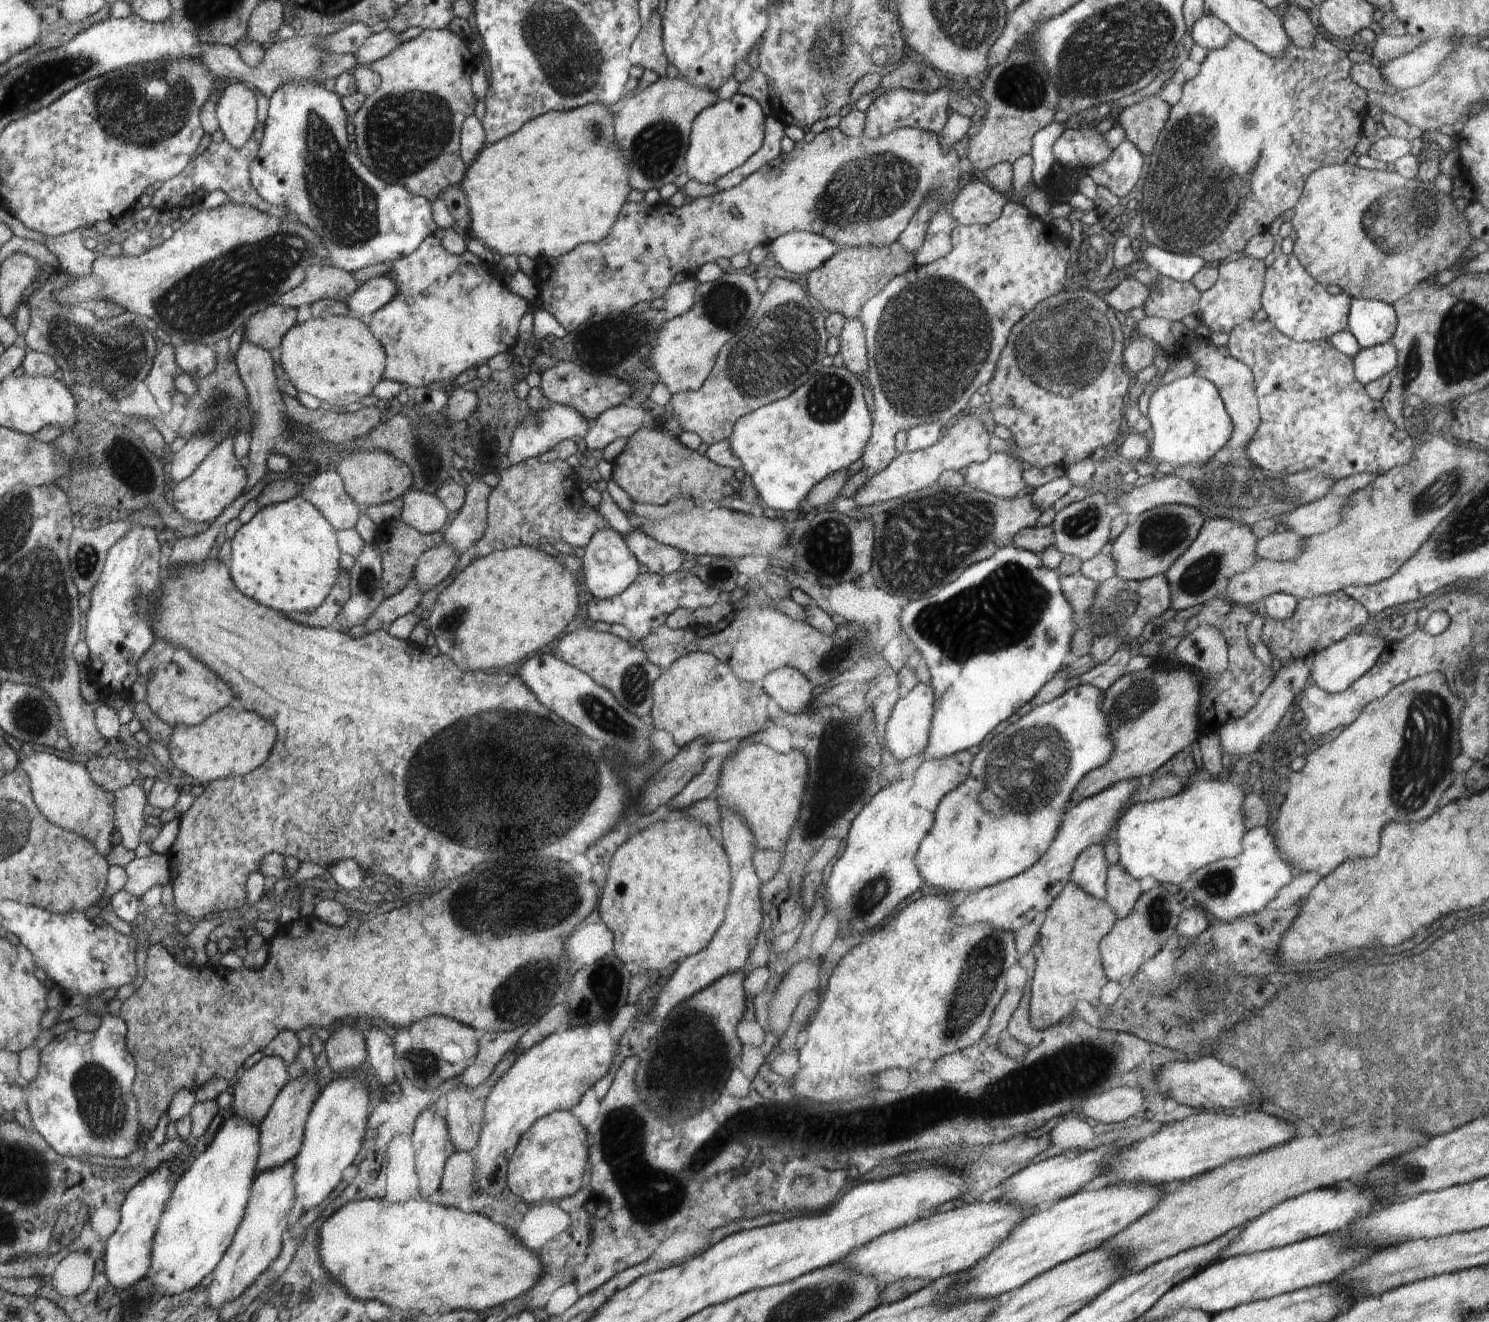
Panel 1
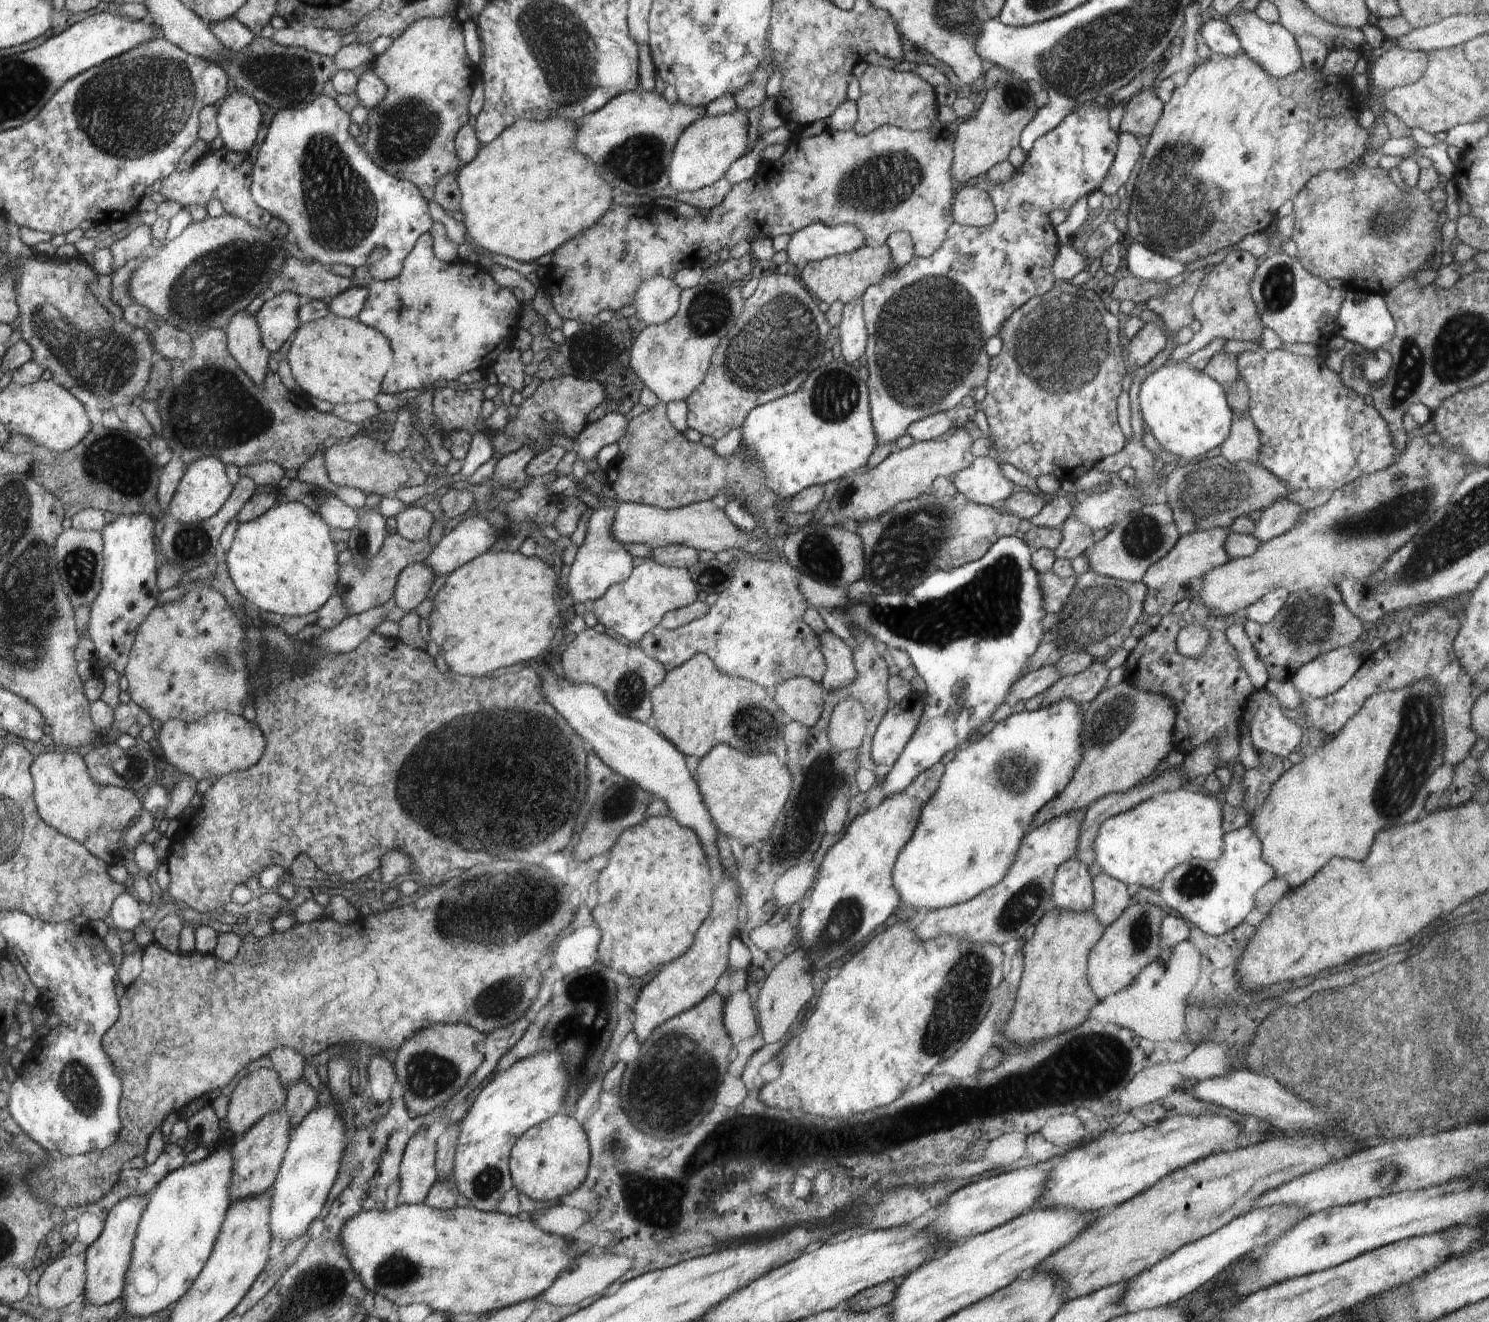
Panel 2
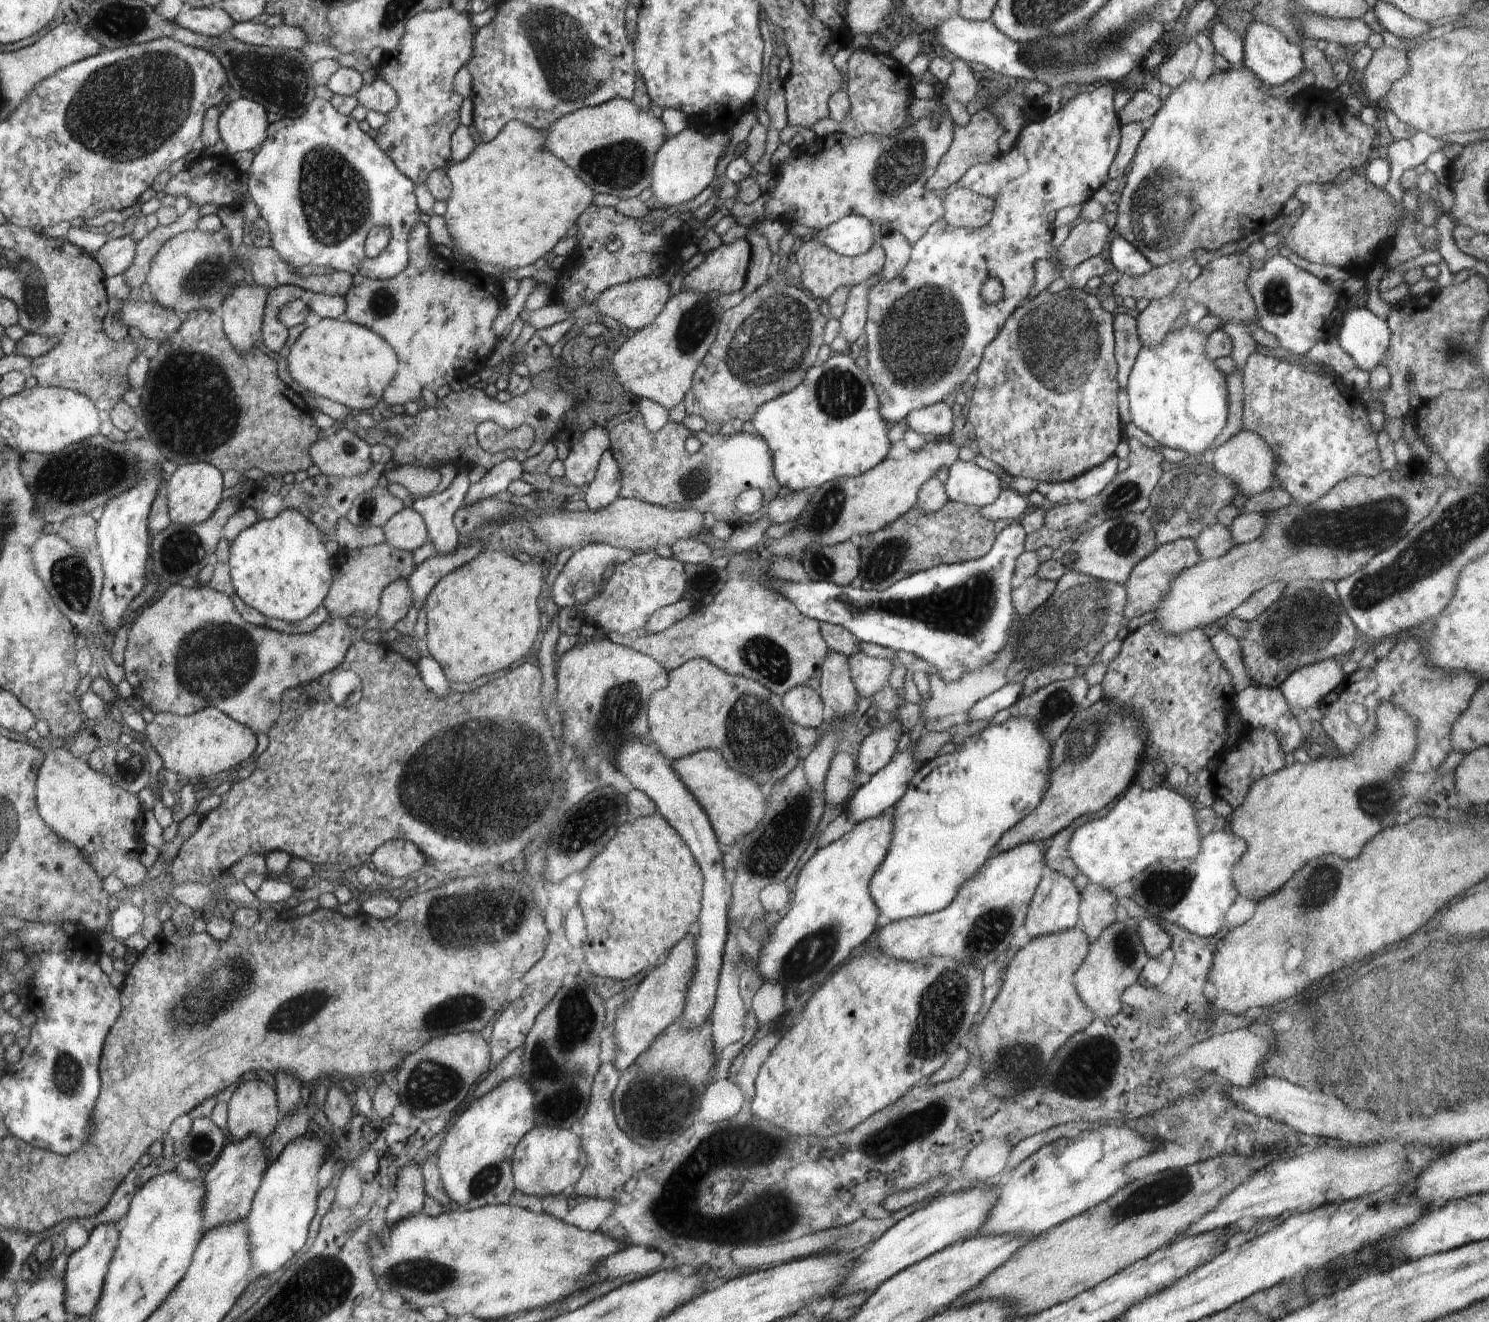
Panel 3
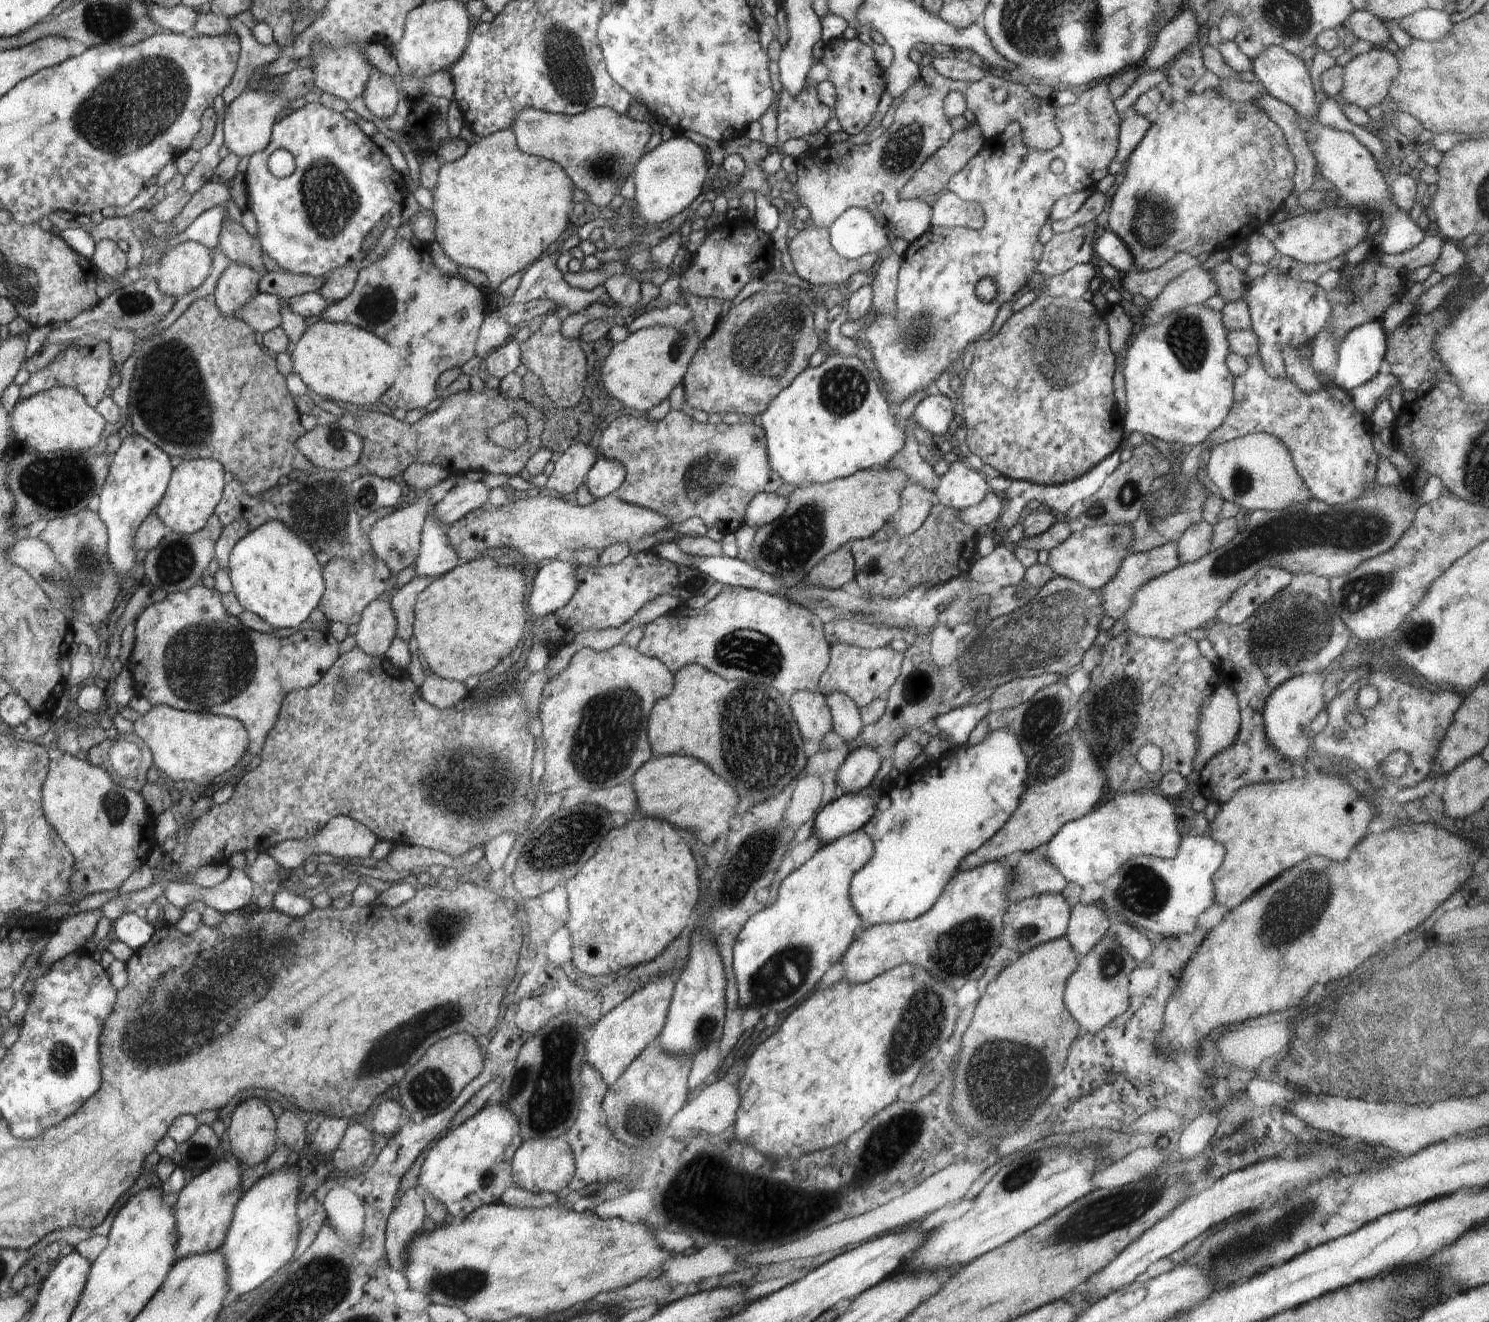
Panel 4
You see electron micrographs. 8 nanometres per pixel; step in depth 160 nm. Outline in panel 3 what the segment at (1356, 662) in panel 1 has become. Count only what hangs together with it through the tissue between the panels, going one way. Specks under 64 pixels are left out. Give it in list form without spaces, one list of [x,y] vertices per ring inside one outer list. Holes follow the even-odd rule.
[[[1326,659],[1296,669],[1280,688],[1292,711],[1297,713],[1310,706],[1316,707],[1329,692],[1344,680],[1343,660]]]

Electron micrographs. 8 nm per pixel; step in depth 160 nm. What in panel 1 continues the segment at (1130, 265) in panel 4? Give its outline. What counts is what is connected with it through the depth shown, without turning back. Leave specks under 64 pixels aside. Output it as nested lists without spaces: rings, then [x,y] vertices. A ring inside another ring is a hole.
[[[1154,246],[1144,250],[1144,258],[1160,275],[1182,282],[1191,281],[1202,267],[1209,265],[1202,257],[1169,253]]]

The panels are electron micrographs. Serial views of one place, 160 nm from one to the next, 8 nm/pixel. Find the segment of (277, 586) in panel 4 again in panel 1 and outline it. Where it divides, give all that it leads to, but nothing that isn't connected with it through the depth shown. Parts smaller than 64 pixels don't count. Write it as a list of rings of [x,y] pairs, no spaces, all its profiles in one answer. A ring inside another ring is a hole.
[[[302,495],[262,507],[235,532],[229,573],[242,594],[284,614],[312,610],[324,602],[340,572],[335,527]]]

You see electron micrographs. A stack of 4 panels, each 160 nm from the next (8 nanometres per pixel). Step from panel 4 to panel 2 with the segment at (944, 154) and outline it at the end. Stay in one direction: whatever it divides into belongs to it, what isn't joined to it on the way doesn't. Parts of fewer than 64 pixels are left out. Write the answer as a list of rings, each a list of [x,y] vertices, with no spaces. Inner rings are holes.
[[[996,65],[984,75],[987,94],[980,110],[970,120],[960,120],[952,126],[954,142],[951,174],[955,186],[985,175],[995,164],[1006,161],[1010,150],[1019,144],[1020,133],[1032,122],[1038,109],[1028,80]]]

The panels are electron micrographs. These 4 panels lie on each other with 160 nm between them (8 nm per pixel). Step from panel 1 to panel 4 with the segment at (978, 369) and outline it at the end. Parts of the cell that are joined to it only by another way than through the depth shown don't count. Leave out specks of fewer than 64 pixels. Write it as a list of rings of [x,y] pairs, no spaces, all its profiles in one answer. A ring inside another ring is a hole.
[[[1107,80],[1097,81],[1087,90],[1077,92],[1077,100],[1073,104],[1057,108],[1055,123],[1060,131],[1061,141],[1052,150],[1030,150],[1023,143],[1020,123],[1013,122],[1007,124],[994,138],[984,139],[978,154],[948,182],[946,188],[951,193],[964,200],[978,201],[982,205],[984,226],[980,230],[964,226],[941,231],[930,229],[918,240],[909,243],[906,255],[901,256],[903,261],[898,275],[893,313],[884,313],[882,318],[872,317],[866,323],[866,338],[870,344],[872,361],[881,374],[889,401],[897,407],[916,392],[931,394],[935,391],[935,382],[942,372],[952,372],[950,368],[959,366],[958,360],[962,362],[964,350],[984,334],[990,334],[998,308],[1004,302],[1012,300],[1014,294],[1029,287],[1030,276],[1035,273],[1043,253],[1038,234],[1046,224],[1054,202],[1061,196],[1094,189],[1095,184],[1109,173],[1109,164],[1118,150],[1122,118],[1110,99],[1108,85]],[[1054,158],[1060,158],[1065,164],[1065,170],[1061,174],[1050,169],[1050,162]],[[984,277],[994,278],[998,285],[998,294],[989,303],[983,303],[975,293],[976,283]]]

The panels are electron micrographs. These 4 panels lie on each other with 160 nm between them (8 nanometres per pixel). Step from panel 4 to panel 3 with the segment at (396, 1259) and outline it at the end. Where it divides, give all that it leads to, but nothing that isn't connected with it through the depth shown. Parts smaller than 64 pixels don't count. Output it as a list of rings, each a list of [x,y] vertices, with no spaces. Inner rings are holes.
[[[415,1162],[404,1165],[397,1174],[395,1184],[396,1199],[390,1201],[384,1210],[386,1228],[384,1236],[395,1222],[414,1213],[421,1213],[427,1197],[422,1166]]]

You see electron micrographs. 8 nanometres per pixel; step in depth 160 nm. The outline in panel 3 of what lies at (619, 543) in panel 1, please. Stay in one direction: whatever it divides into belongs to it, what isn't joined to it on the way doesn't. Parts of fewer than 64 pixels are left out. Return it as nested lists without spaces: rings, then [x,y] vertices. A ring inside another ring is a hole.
[[[606,450],[601,456],[594,480],[585,487],[587,507],[599,511],[612,504],[621,489],[621,472],[613,454]],[[590,543],[583,546],[580,550],[572,553],[572,556],[566,562],[564,569],[554,582],[552,588],[553,601],[557,606],[571,606],[578,608],[580,604],[587,603],[599,592],[598,587],[602,583],[602,575],[608,566],[616,566],[629,561],[632,558],[632,552],[628,549],[619,549],[606,543]]]

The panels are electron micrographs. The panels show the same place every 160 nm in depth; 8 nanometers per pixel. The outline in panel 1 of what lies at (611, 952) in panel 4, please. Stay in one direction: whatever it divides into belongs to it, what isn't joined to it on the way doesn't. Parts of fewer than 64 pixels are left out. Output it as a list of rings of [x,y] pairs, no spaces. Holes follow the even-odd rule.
[[[691,816],[690,818],[654,822],[635,833],[632,838],[626,839],[612,856],[612,864],[610,864],[606,884],[604,890],[602,890],[601,904],[598,905],[598,910],[602,922],[612,931],[615,953],[628,967],[644,968],[644,970],[651,972],[651,970],[659,971],[662,968],[668,968],[674,962],[684,961],[685,958],[690,957],[690,954],[698,954],[701,950],[704,950],[716,936],[717,930],[724,924],[732,889],[732,866],[729,863],[729,855],[725,853],[724,846],[719,841],[718,835],[713,834],[710,827],[705,825],[699,818]]]

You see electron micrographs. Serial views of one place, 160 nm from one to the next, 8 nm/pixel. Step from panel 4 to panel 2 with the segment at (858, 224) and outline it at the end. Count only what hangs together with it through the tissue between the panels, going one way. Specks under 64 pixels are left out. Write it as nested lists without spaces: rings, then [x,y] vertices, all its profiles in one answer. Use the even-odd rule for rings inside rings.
[[[814,223],[793,233],[785,250],[790,264],[806,269],[810,263],[854,252],[862,245],[863,236],[858,227]]]

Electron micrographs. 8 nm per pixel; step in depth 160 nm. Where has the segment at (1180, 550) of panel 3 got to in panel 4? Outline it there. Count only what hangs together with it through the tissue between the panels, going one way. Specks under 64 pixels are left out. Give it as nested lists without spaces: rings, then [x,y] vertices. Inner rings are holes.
[[[1174,541],[1153,548],[1148,553],[1132,553],[1124,558],[1115,577],[1100,589],[1102,597],[1105,598],[1105,601],[1102,603],[1105,615],[1111,616],[1115,620],[1123,618],[1126,611],[1131,607],[1134,593],[1142,585],[1145,585],[1148,581],[1152,580],[1152,578],[1174,570],[1180,564],[1182,564],[1182,562],[1179,559],[1177,544]]]

